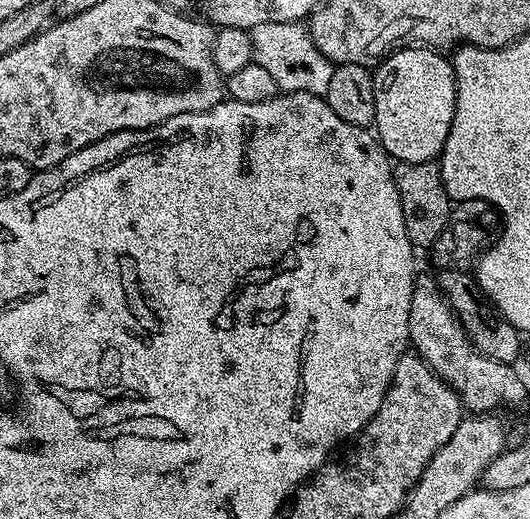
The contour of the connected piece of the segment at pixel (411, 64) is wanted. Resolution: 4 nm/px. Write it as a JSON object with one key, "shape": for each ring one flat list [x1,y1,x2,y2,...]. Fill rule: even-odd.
{"shape":[[408,47,405,49,396,49,394,53,388,53,378,65,374,66,373,76,375,79,375,123,374,132,379,138,379,144,382,145,387,156,399,163,425,163,438,158,445,147,445,139,449,139,449,127,453,123,453,111,455,110,455,66,450,60,447,61,442,52,428,49,426,47]]}

